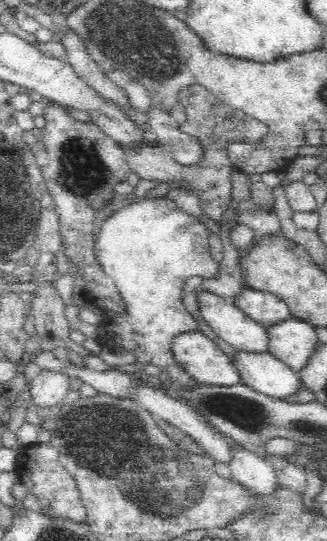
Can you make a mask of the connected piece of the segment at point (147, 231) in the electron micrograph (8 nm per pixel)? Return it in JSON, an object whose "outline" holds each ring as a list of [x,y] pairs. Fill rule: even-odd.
{"outline":[[[167,196],[143,198],[134,201],[111,214],[98,230],[95,243],[95,256],[101,262],[105,273],[114,281],[125,302],[125,313],[105,312],[105,319],[97,324],[97,339],[101,345],[108,348],[123,347],[136,357],[137,365],[145,367],[148,364],[160,367],[160,371],[169,376],[164,384],[174,389],[189,389],[197,381],[193,380],[177,363],[171,345],[177,335],[199,331],[197,319],[187,311],[183,304],[185,281],[189,277],[211,279],[219,277],[219,264],[211,256],[209,250],[209,228],[205,227],[193,215],[183,212],[175,201]]]}

